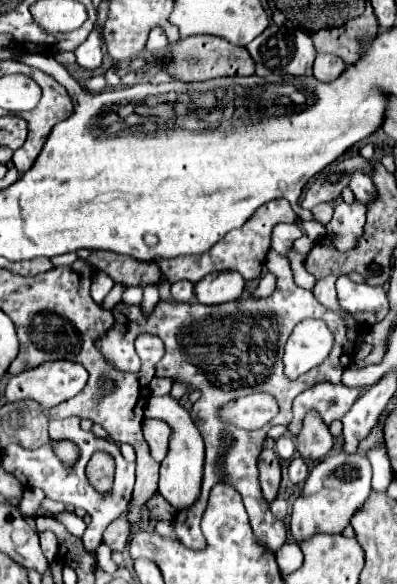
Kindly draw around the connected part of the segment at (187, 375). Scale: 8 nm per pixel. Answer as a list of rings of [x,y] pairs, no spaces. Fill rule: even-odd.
[[[270,251],[266,255],[266,267],[270,273],[276,275],[276,289],[268,299],[260,299],[260,301],[238,299],[222,305],[202,305],[198,301],[194,303],[160,301],[152,311],[152,315],[146,319],[140,315],[140,305],[126,307],[118,303],[114,307],[116,325],[132,325],[136,335],[154,333],[164,341],[166,353],[156,365],[156,375],[176,377],[178,381],[186,381],[188,385],[202,391],[200,401],[194,403],[190,409],[190,415],[198,425],[206,443],[202,491],[200,491],[200,499],[188,511],[178,511],[174,517],[174,533],[178,541],[182,541],[190,549],[202,549],[206,545],[206,539],[202,537],[202,531],[200,531],[200,519],[202,519],[202,511],[206,509],[211,487],[214,487],[218,481],[228,483],[242,495],[242,503],[248,511],[254,535],[272,553],[276,553],[282,547],[282,543],[288,537],[288,529],[284,521],[276,519],[270,513],[270,503],[262,497],[260,483],[258,483],[256,461],[262,451],[262,443],[270,427],[288,425],[292,421],[292,399],[296,395],[300,395],[302,391],[306,391],[306,387],[312,387],[314,383],[320,383],[320,381],[338,383],[342,377],[342,371],[346,369],[346,365],[352,363],[350,357],[354,357],[354,351],[356,351],[356,345],[348,343],[346,339],[344,321],[336,313],[316,303],[316,297],[312,295],[312,291],[306,291],[292,281],[292,269],[286,257]],[[306,317],[322,319],[330,325],[330,331],[338,331],[338,333],[334,333],[334,345],[328,359],[318,369],[304,373],[302,379],[292,381],[284,375],[284,365],[282,365],[284,343],[292,333],[292,329]],[[256,391],[272,393],[280,403],[278,417],[274,417],[268,425],[256,431],[246,431],[234,425],[226,425],[220,419],[218,411],[224,403]]]

